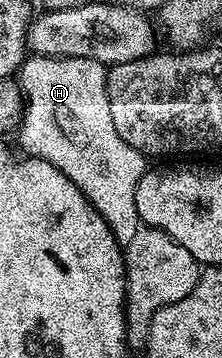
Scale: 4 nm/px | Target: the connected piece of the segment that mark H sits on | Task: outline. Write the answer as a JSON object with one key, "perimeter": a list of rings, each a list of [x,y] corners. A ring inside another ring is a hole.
{"perimeter":[[[35,54],[25,57],[18,71],[24,115],[20,117],[20,146],[29,158],[37,158],[46,164],[54,164],[90,200],[90,204],[102,216],[112,230],[116,241],[126,244],[134,240],[134,232],[141,228],[138,204],[134,204],[134,192],[138,192],[138,180],[146,169],[145,155],[139,154],[114,128],[114,116],[110,116],[108,99],[108,70],[103,62],[89,58],[51,58]]]}

